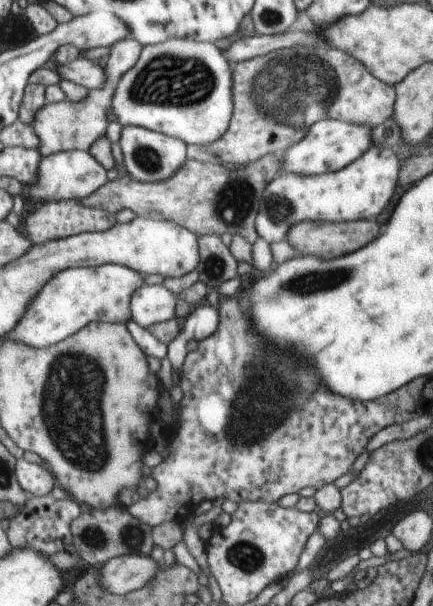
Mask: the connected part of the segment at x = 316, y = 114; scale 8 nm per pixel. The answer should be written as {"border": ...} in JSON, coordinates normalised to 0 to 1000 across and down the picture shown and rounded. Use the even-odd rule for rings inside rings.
{"border":[[[767,76],[630,84],[619,91],[559,99],[536,116],[540,183],[527,215],[490,238],[434,241],[434,261],[462,264],[462,269],[573,272],[617,256],[654,254],[656,248],[665,248],[711,221],[725,201],[744,196],[776,196],[861,211],[887,205],[908,191],[910,140],[868,129],[822,92]]]}

